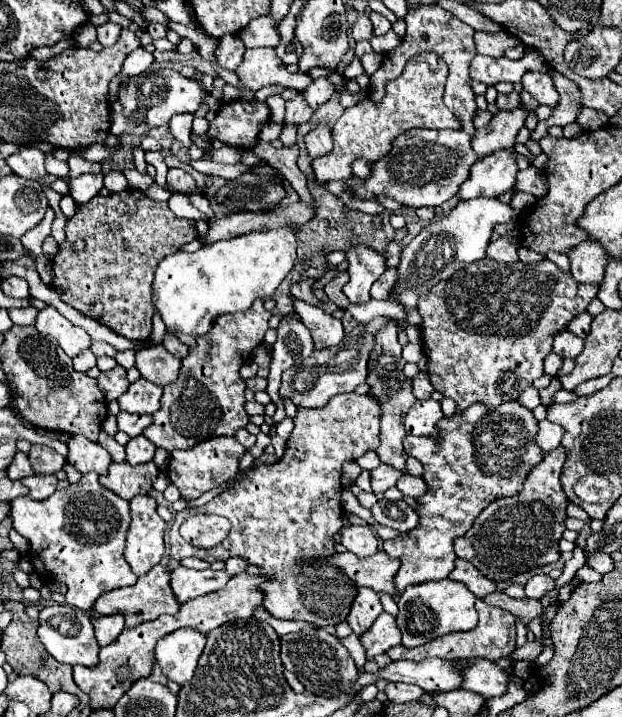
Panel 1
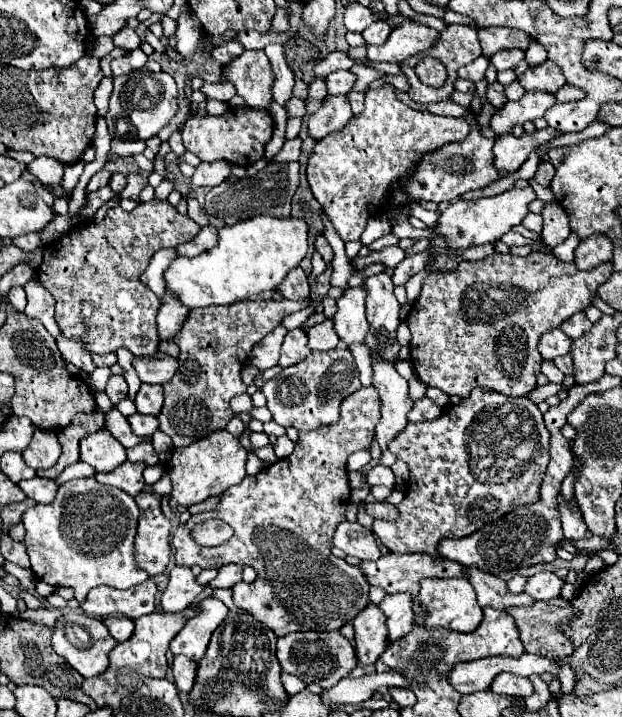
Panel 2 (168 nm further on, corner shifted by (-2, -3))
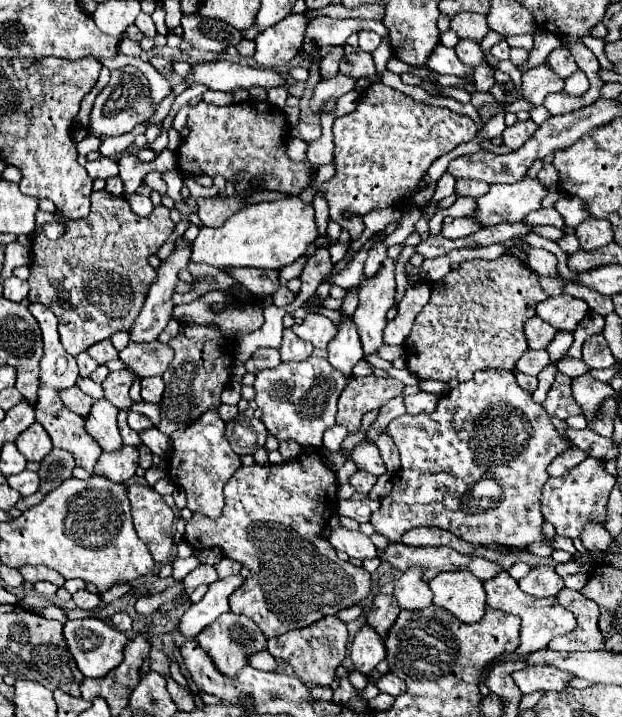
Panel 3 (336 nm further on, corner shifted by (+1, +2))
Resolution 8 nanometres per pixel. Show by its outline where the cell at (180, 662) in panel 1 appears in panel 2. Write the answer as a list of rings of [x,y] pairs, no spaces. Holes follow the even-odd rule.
[[[205,598],[199,602],[199,614],[189,618],[183,630],[171,640],[169,650],[173,656],[183,654],[193,662],[199,662],[205,652],[213,630],[227,618],[227,606],[217,598]]]

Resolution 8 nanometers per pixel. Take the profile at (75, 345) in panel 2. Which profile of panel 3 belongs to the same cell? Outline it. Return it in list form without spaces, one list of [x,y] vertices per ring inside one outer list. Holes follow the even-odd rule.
[[[80,353],[76,357],[76,361],[78,361],[78,369],[80,369],[80,375],[82,377],[88,377],[96,369],[96,361],[92,357],[88,357],[86,353]]]

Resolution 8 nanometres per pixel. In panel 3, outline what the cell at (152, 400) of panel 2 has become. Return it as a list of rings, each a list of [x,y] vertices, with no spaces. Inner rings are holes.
[[[146,377],[140,381],[140,385],[142,385],[142,399],[146,403],[160,403],[164,391],[162,377]]]

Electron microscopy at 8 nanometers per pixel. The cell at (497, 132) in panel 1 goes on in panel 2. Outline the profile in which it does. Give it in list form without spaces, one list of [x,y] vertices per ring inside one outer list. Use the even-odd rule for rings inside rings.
[[[525,92],[525,96],[517,102],[507,102],[501,110],[497,110],[491,118],[491,130],[501,138],[505,134],[511,134],[515,124],[525,124],[527,120],[543,118],[545,110],[555,104],[553,94],[531,94]]]

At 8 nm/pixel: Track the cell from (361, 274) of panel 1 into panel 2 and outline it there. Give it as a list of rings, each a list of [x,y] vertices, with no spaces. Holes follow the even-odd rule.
[[[357,286],[357,288],[345,288],[345,294],[337,300],[337,314],[333,318],[335,322],[335,330],[339,334],[341,340],[345,340],[347,344],[353,342],[363,342],[365,334],[369,330],[367,326],[367,306],[365,306],[365,298],[367,298],[367,288]]]

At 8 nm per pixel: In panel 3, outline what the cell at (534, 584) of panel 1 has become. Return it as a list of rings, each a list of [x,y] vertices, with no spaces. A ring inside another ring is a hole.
[[[552,565],[546,567],[532,567],[532,571],[518,581],[520,589],[532,597],[552,597],[560,589],[564,589],[562,577],[556,575]]]

